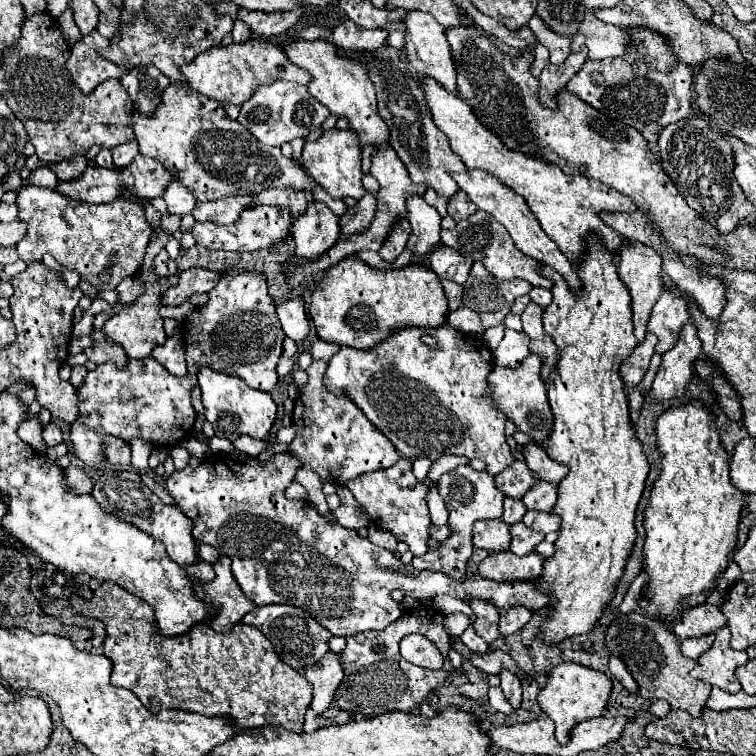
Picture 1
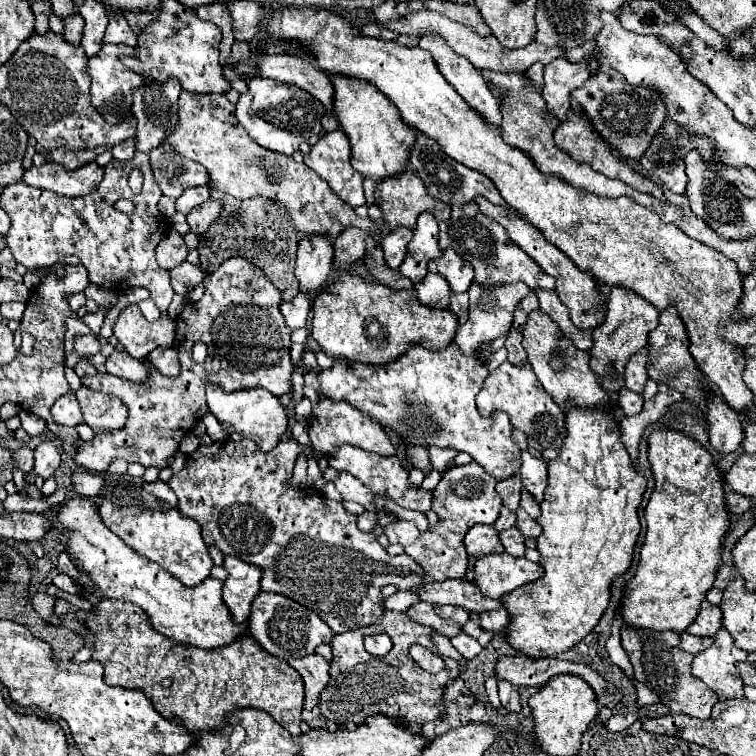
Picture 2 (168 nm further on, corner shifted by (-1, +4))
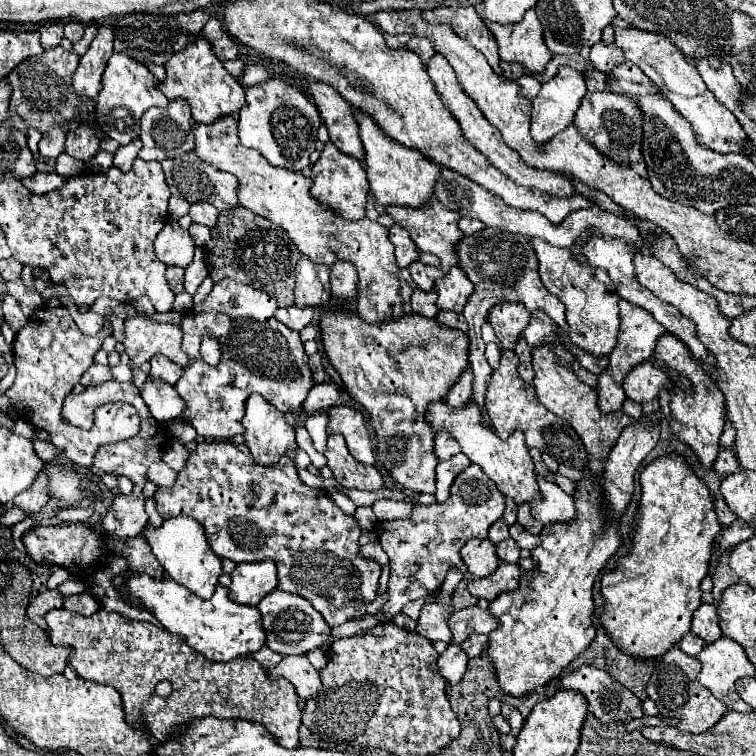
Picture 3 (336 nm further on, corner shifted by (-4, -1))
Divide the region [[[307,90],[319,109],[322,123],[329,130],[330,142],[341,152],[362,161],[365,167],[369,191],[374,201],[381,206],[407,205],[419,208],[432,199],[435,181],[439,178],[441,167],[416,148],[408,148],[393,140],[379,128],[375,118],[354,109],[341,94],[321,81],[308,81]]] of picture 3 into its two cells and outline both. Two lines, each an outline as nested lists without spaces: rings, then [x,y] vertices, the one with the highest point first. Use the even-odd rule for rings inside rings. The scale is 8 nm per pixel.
[[[308,81],[307,90],[319,109],[322,123],[329,130],[330,142],[341,152],[364,161],[364,149],[352,104],[331,86],[321,81]]]
[[[352,109],[359,128],[359,139],[363,143],[364,161],[369,191],[374,201],[381,206],[407,205],[419,208],[432,199],[435,181],[439,178],[441,167],[427,155],[416,148],[408,148],[393,140],[379,128],[375,118],[363,112]]]

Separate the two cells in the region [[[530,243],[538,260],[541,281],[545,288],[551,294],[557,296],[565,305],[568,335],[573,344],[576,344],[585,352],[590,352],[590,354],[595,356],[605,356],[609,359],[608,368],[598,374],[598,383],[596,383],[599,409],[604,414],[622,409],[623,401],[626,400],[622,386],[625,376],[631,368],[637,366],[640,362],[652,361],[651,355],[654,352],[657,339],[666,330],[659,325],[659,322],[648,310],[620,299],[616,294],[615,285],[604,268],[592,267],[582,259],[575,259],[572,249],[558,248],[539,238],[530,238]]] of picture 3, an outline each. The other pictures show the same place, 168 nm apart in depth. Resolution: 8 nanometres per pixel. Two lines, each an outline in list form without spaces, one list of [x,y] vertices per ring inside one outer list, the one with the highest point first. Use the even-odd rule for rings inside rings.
[[[530,238],[530,243],[538,260],[541,281],[565,305],[568,335],[573,344],[595,356],[609,357],[620,327],[620,298],[607,271],[575,259],[572,249],[558,248],[539,238]]]
[[[623,299],[619,300],[618,307],[620,308],[620,327],[617,343],[609,354],[608,368],[598,374],[598,383],[596,383],[597,404],[604,414],[622,409],[623,401],[626,400],[622,386],[625,376],[640,362],[652,361],[651,355],[657,339],[666,332],[648,310],[634,306]]]

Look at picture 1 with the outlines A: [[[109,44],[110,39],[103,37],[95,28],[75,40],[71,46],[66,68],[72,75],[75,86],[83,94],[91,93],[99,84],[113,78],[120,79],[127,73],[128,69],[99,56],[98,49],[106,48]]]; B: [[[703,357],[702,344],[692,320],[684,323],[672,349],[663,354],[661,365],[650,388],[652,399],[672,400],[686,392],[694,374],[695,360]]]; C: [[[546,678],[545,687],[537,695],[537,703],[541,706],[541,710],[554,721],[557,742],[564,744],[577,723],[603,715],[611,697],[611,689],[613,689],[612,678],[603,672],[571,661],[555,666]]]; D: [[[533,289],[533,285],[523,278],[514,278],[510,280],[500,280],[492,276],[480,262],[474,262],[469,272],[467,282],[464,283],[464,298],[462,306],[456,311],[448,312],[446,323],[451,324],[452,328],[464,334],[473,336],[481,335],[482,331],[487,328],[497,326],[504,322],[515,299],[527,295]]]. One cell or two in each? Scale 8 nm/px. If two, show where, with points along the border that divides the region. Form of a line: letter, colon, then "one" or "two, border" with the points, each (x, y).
A: one
B: one
C: one
D: two, border (462, 306), (465, 305), (474, 310), (479, 316), (479, 323), (483, 329)

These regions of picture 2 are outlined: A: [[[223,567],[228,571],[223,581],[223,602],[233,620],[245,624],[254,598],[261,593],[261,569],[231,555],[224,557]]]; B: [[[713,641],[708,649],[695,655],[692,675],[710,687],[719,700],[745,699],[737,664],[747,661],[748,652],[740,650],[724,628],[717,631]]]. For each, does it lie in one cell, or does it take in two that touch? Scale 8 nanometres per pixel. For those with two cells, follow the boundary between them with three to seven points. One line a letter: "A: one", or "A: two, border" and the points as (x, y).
A: one
B: one

